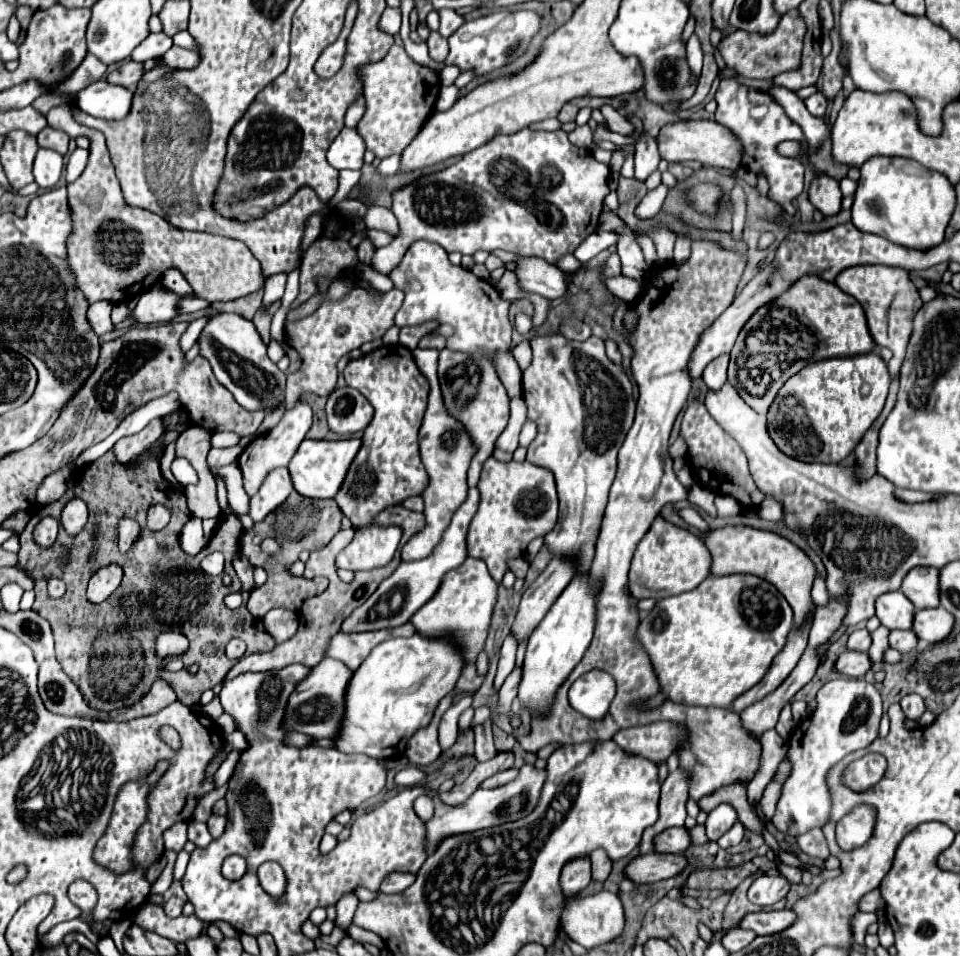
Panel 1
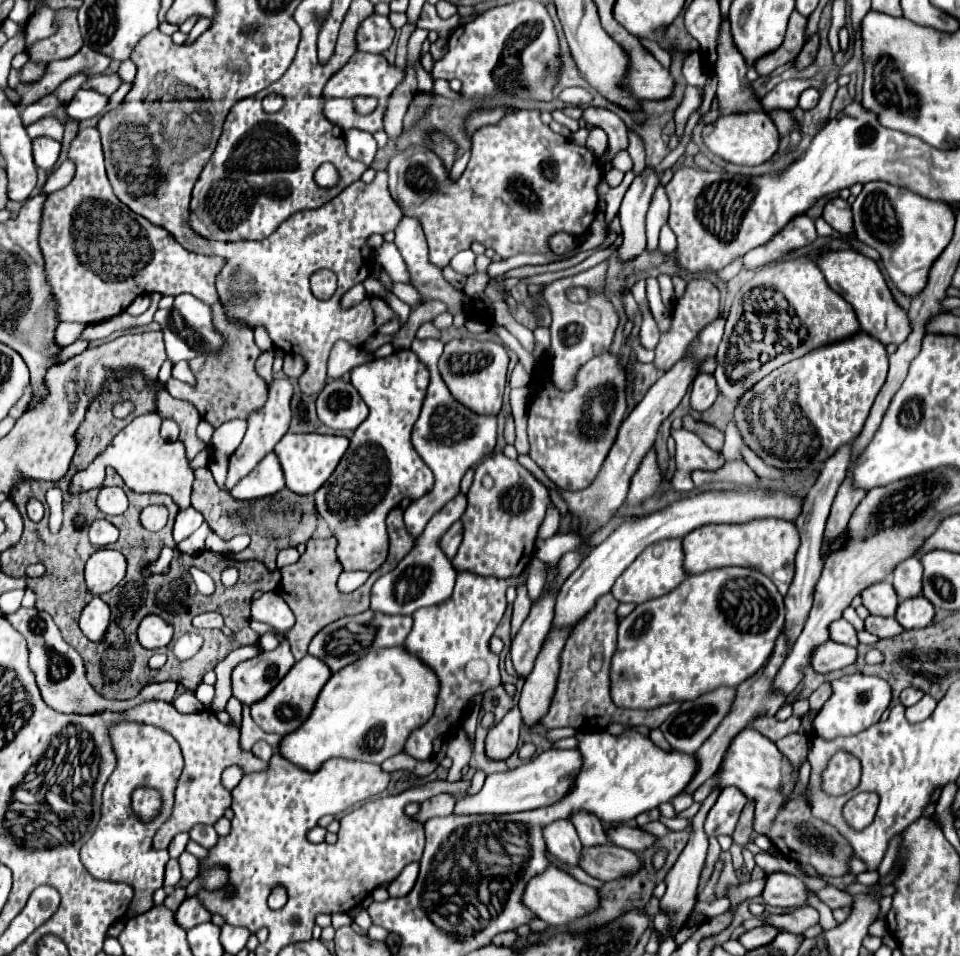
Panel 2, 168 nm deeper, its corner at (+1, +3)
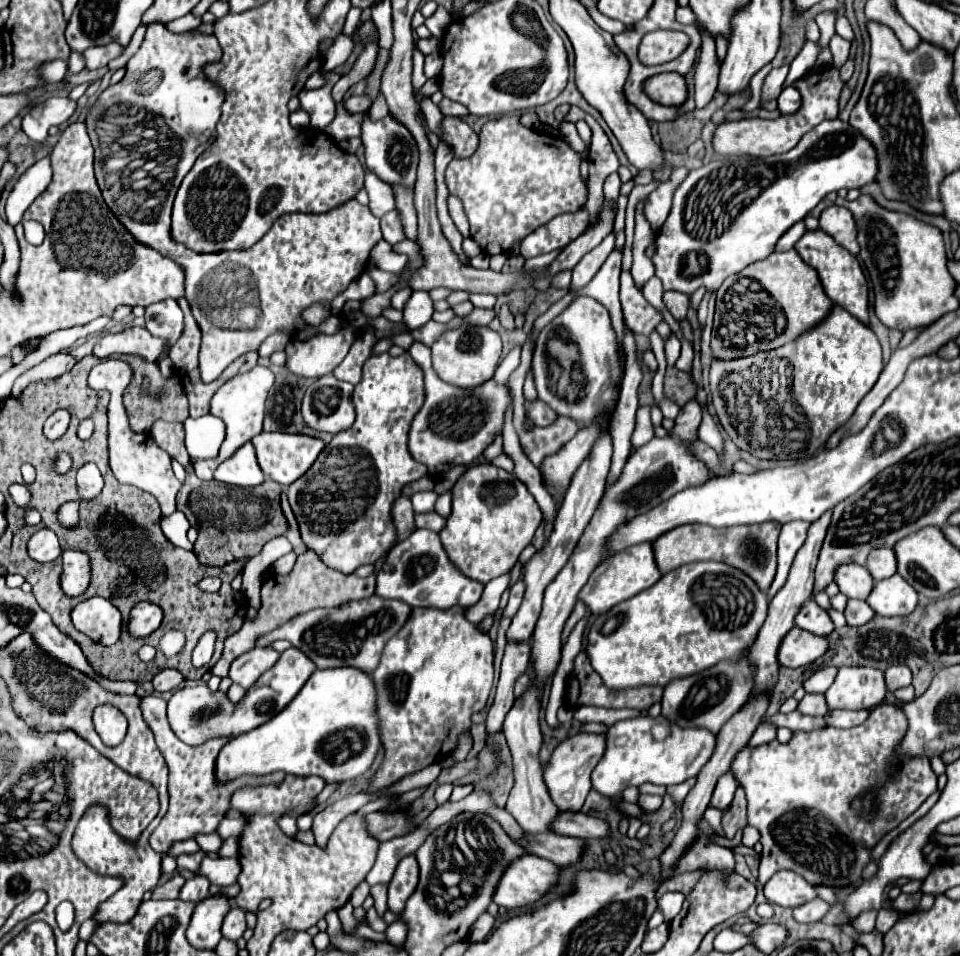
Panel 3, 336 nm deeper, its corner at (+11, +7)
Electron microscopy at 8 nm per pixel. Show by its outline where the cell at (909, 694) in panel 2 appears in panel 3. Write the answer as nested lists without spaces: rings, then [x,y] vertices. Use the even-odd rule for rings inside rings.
[[[890,666],[886,670],[886,688],[890,692],[896,692],[898,688],[906,688],[910,684],[912,684],[910,668],[906,668],[906,666]]]

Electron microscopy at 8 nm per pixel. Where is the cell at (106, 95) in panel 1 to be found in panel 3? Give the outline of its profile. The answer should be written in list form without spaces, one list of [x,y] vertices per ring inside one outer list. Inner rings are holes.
[[[52,96],[42,104],[30,108],[30,112],[22,120],[22,130],[36,144],[42,146],[48,138],[48,130],[52,124],[66,122],[76,112],[76,102],[62,96]]]

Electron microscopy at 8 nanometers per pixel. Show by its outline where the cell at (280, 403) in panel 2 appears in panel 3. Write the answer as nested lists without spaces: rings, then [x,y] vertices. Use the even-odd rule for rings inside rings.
[[[256,366],[254,370],[246,372],[246,374],[240,374],[236,378],[232,378],[230,382],[226,382],[212,398],[212,404],[210,404],[210,412],[214,416],[220,416],[224,422],[226,422],[226,440],[220,448],[220,454],[212,460],[204,460],[204,462],[194,462],[194,470],[196,470],[196,476],[204,482],[208,482],[216,468],[228,460],[240,446],[244,446],[246,442],[250,442],[256,434],[262,432],[262,422],[264,422],[264,402],[268,398],[268,392],[270,388],[274,386],[274,374],[270,368],[264,368],[264,366]]]

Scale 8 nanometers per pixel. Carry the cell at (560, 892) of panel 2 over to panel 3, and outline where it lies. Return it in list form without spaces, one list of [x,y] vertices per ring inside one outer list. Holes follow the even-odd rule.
[[[526,854],[522,860],[516,860],[514,864],[510,864],[510,868],[504,872],[502,884],[498,884],[498,890],[494,892],[494,902],[510,910],[530,906],[540,898],[544,898],[552,890],[552,886],[556,886],[558,878],[560,878],[560,868],[554,862],[540,856]]]

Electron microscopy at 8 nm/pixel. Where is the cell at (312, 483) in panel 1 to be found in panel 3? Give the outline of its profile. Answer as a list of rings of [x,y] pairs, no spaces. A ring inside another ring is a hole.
[[[260,432],[258,436],[254,436],[252,444],[256,448],[256,456],[258,456],[258,464],[260,464],[262,472],[270,480],[274,480],[282,486],[290,486],[292,482],[302,478],[326,446],[324,440],[320,440],[320,438],[306,436],[306,434],[288,434],[288,432]]]

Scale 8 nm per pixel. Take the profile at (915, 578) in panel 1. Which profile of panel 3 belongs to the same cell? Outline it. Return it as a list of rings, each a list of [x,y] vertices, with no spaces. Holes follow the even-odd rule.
[[[878,548],[878,552],[870,554],[868,570],[870,570],[870,574],[874,576],[876,582],[894,576],[898,572],[898,564],[896,564],[894,550],[892,548]]]

